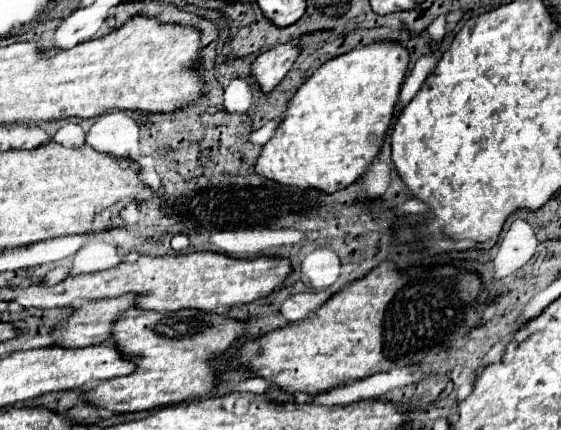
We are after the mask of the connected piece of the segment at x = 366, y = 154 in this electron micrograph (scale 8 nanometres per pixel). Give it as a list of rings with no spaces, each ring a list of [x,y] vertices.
[[[377,41],[359,45],[349,53],[325,61],[289,101],[287,115],[281,121],[277,133],[263,147],[255,171],[281,185],[295,185],[301,189],[315,187],[325,193],[335,193],[337,189],[355,183],[359,177],[363,177],[371,161],[381,153],[385,131],[395,113],[407,67],[409,51],[399,41]]]

